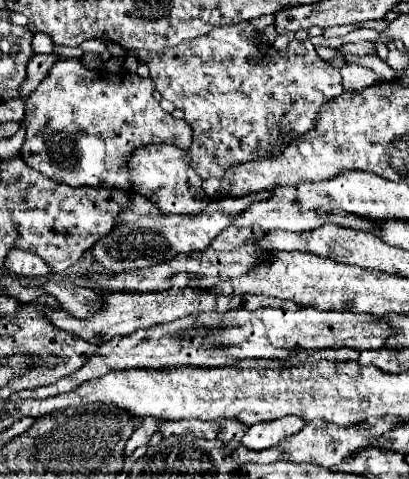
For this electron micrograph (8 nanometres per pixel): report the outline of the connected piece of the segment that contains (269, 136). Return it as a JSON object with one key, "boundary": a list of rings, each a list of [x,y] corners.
{"boundary":[[[246,20],[162,52],[136,54],[148,64],[162,98],[184,110],[194,132],[188,156],[202,178],[222,176],[226,168],[254,160],[256,150],[276,148],[284,132],[292,132],[294,140],[306,134],[314,128],[322,102],[344,92],[340,68],[322,60],[310,40],[294,38],[286,52],[278,52]]]}

